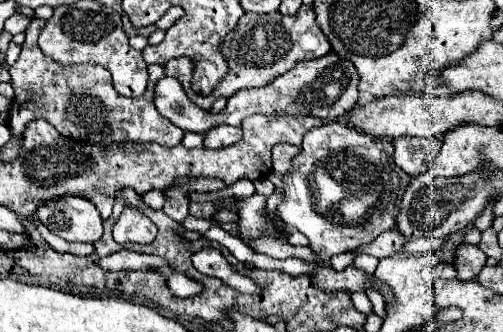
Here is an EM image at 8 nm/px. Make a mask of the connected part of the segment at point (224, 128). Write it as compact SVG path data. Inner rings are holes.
M218 125L210 129L204 137L204 147L206 149L222 149L228 145L234 145L242 139L242 127L232 127L232 125Z

